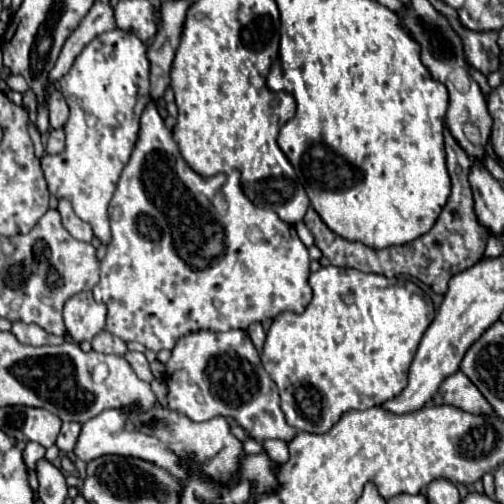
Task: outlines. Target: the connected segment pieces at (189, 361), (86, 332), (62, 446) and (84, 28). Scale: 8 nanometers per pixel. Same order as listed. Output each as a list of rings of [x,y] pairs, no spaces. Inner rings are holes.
[[[196,331],[184,335],[176,347],[172,349],[172,357],[166,363],[166,377],[168,385],[168,407],[174,411],[184,413],[192,421],[208,421],[218,415],[226,415],[236,419],[244,431],[256,439],[282,439],[282,441],[292,441],[296,435],[296,429],[290,427],[284,419],[284,413],[280,411],[280,397],[276,391],[276,383],[272,383],[270,375],[264,371],[258,351],[254,349],[250,337],[246,331],[226,331],[226,333],[214,333],[214,331]]]
[[[82,291],[70,297],[64,305],[64,323],[68,335],[80,343],[84,339],[92,339],[96,333],[104,329],[106,321],[106,305],[96,303],[92,291]]]
[[[64,423],[62,431],[58,435],[58,441],[56,441],[58,449],[64,453],[72,453],[76,447],[78,435],[80,435],[80,423]]]
[[[94,1],[92,9],[88,11],[88,15],[82,19],[82,23],[76,27],[76,31],[68,37],[68,41],[64,43],[62,51],[60,51],[60,57],[54,65],[54,69],[50,71],[48,79],[50,83],[58,81],[70,67],[72,67],[72,61],[76,59],[76,55],[82,51],[82,47],[86,43],[90,43],[96,35],[104,33],[104,31],[110,31],[116,27],[116,21],[114,21],[114,7],[110,3],[102,3],[102,1]]]

